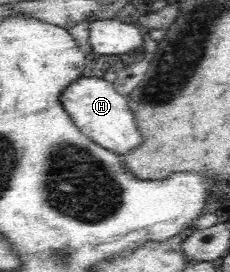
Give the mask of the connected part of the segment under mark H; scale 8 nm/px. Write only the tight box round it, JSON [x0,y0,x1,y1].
[59,76,141,156]

